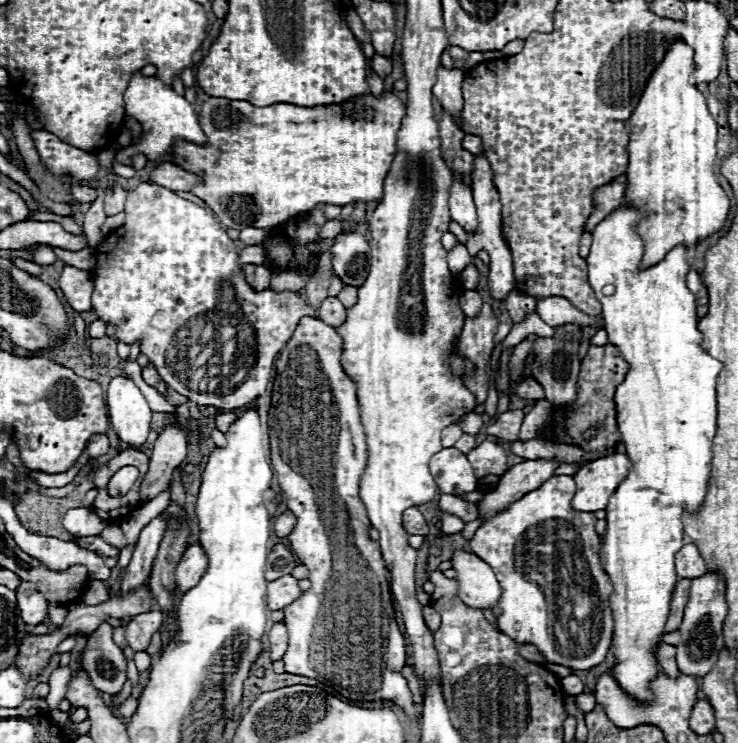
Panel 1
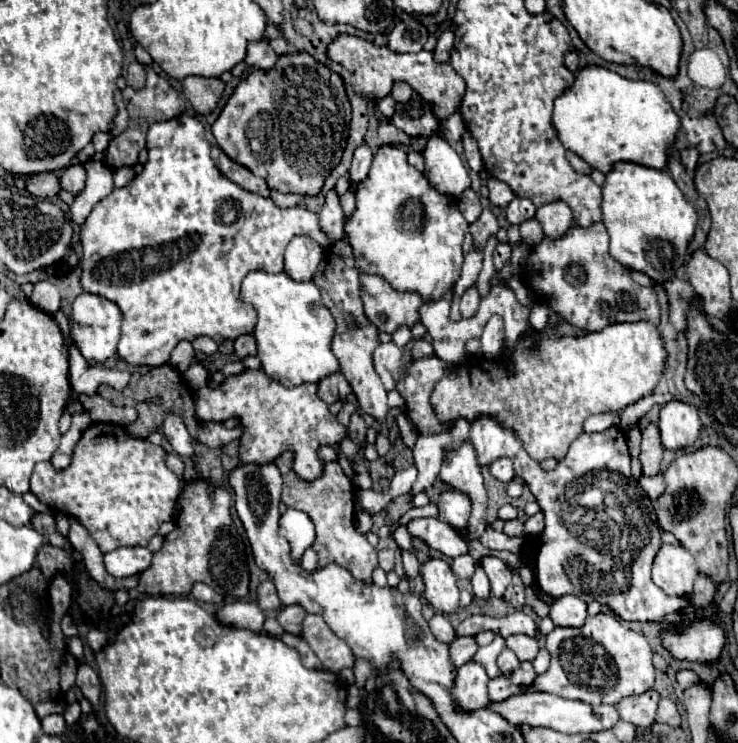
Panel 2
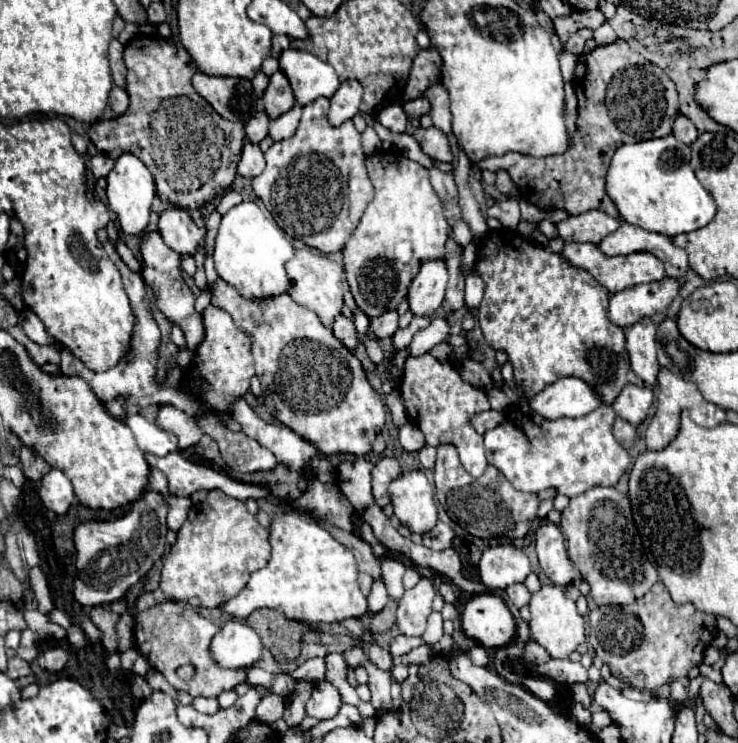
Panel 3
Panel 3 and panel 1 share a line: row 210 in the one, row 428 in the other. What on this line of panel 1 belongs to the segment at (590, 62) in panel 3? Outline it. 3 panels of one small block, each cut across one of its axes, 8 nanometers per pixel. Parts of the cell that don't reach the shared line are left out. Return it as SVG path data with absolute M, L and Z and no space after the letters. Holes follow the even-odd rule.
M606 344L606 346L590 346L588 348L588 354L586 358L582 360L582 366L580 366L580 378L578 378L578 400L576 404L572 406L572 410L568 410L566 414L558 412L556 414L556 420L564 420L566 422L566 432L570 434L572 438L572 444L580 446L582 450L590 452L592 456L584 462L580 462L578 466L590 462L590 460L596 460L598 456L608 456L612 454L612 450L608 450L610 446L618 444L620 440L620 432L618 432L618 426L616 426L616 406L614 406L614 394L616 394L616 388L618 384L624 382L626 378L626 372L628 372L628 362L622 360L620 352L616 346L612 344ZM594 424L602 424L602 430L598 432L596 438L592 440L582 440L582 432Z

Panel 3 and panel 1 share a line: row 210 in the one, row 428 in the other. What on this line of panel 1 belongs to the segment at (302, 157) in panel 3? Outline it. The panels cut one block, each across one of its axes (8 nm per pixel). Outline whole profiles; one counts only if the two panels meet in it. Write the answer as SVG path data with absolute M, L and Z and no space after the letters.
M304 316L280 352L276 360L276 380L274 380L274 410L278 414L268 416L270 426L270 450L272 466L286 494L288 510L298 518L296 528L288 536L292 550L300 562L310 570L312 588L284 608L284 624L290 634L290 644L284 654L286 672L306 678L322 680L350 700L370 702L370 700L392 700L404 708L406 714L416 716L416 706L408 690L406 678L400 670L406 662L404 636L396 624L392 594L388 584L388 570L380 554L378 542L370 540L368 528L370 520L366 508L358 496L360 478L366 468L366 442L364 426L360 422L360 410L356 400L356 386L344 374L340 366L342 338L336 330L318 318Z

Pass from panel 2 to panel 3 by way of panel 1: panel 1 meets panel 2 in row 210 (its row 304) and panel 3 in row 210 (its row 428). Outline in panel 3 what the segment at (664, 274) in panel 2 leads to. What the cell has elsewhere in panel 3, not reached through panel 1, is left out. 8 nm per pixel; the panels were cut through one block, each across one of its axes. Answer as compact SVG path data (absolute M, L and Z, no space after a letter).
M672 134L636 144L622 144L612 156L606 192L628 224L668 238L704 228L716 214L712 196L696 180L690 168L690 146L678 142Z

